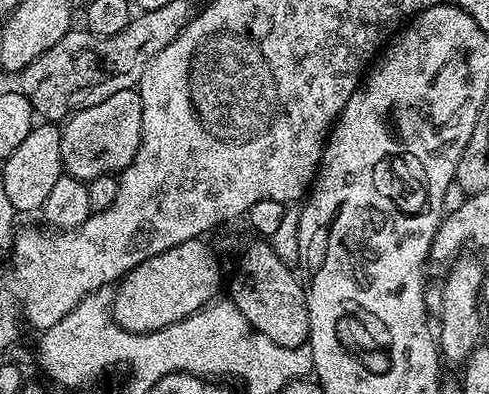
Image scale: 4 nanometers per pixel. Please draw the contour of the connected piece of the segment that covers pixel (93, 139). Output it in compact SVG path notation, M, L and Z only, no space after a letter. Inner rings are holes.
M139 90L119 91L106 101L98 101L68 116L60 133L65 144L64 166L75 179L96 179L99 175L119 173L128 167L138 151L142 133L142 105Z

